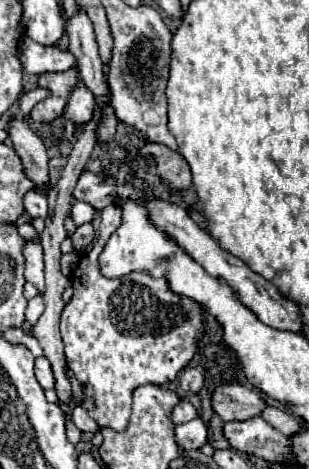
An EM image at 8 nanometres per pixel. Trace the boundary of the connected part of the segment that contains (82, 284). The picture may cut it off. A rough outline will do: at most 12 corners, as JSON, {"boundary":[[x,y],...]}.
{"boundary":[[98,239],[60,321],[98,429],[128,427],[134,389],[194,357],[202,305],[164,277],[108,279]]}

